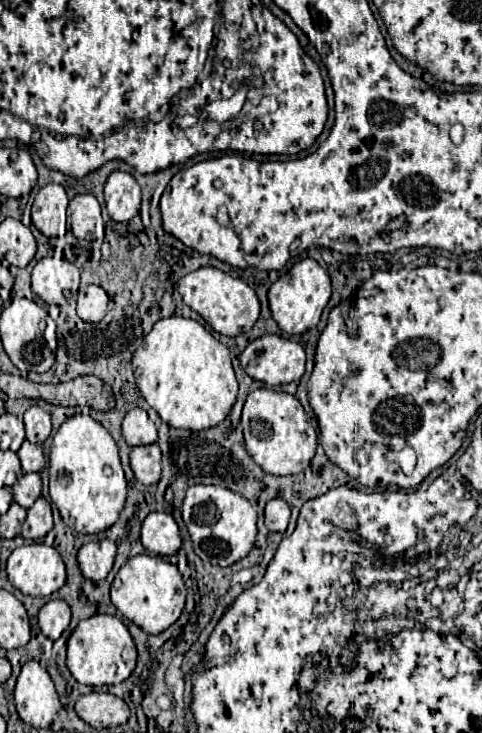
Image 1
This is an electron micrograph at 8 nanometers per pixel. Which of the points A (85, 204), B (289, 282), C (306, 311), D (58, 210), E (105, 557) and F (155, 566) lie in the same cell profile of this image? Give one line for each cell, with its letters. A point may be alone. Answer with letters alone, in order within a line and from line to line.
A
B C
D
E
F

